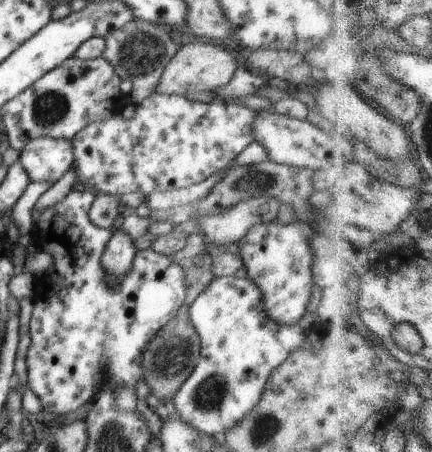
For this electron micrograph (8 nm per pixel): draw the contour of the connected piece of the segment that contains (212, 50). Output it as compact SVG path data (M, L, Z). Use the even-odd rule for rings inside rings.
M190 38L182 42L181 49L169 61L153 94L184 96L190 91L215 92L218 88L223 88L229 81L232 81L237 69L237 61L229 55L229 51L217 47L215 43L205 43L205 41L207 40Z

